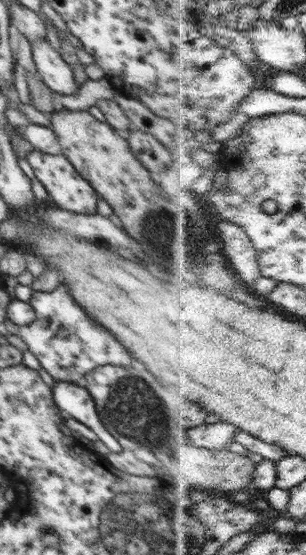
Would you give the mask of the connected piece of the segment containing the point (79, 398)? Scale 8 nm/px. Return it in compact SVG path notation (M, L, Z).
M55 381L52 392L54 402L66 417L90 427L113 453L122 452L119 440L99 419L95 402L87 388L67 381Z

